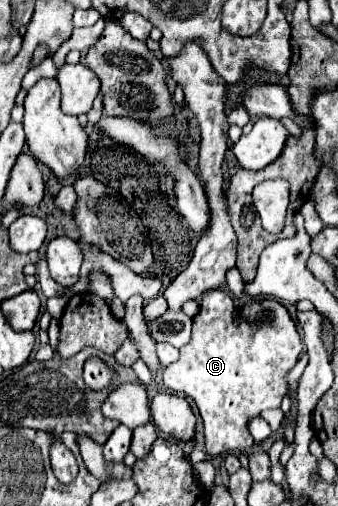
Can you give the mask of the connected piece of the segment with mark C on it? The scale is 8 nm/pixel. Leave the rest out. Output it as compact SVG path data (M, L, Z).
M217 289L217 291L205 293L201 301L201 311L193 317L191 341L181 347L179 361L171 363L163 371L163 383L167 389L179 391L195 401L203 417L205 445L211 457L217 457L235 449L249 449L253 445L253 437L247 431L247 421L251 417L257 417L265 409L275 409L281 405L281 399L287 393L287 373L295 367L303 351L303 343L295 329L295 323L291 321L287 309L281 303L273 299L263 299L263 301L253 301L245 307L239 307L241 311L239 325L233 325L233 317L231 317L233 307L235 303L225 291Z

